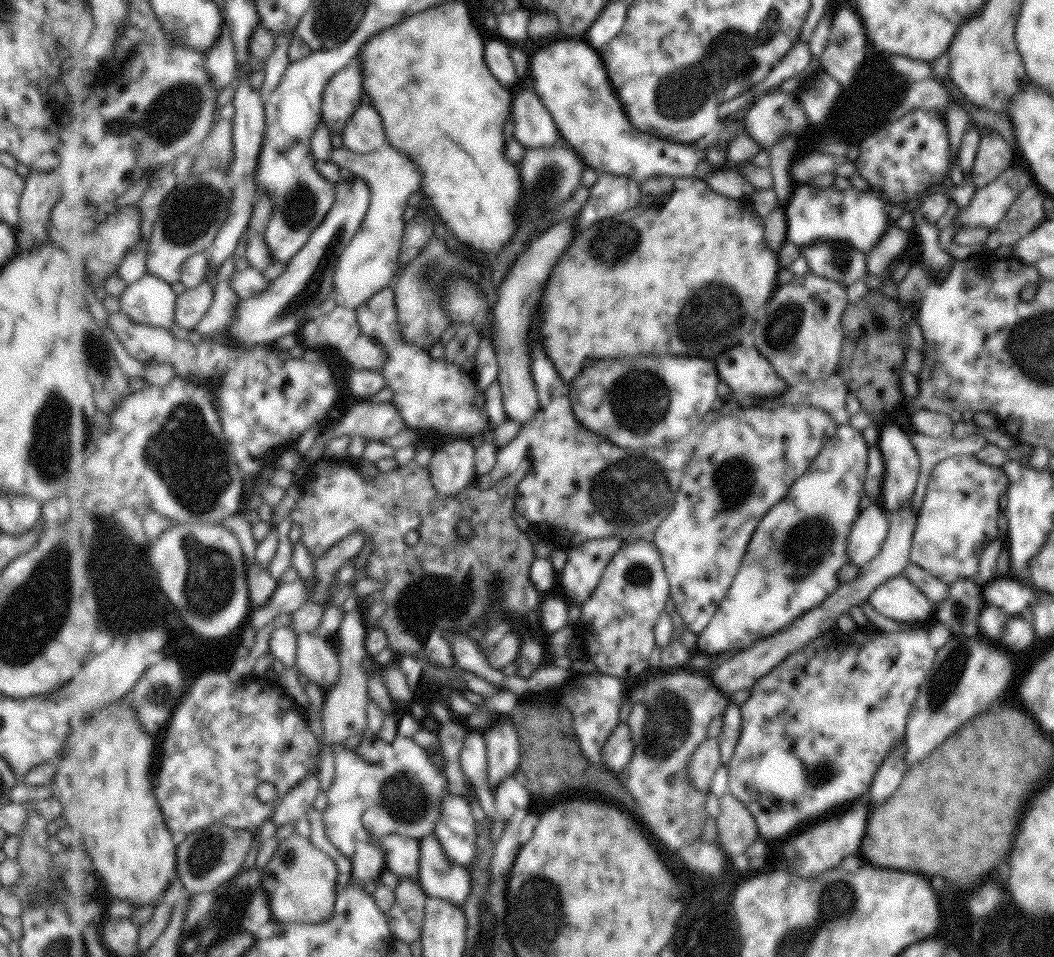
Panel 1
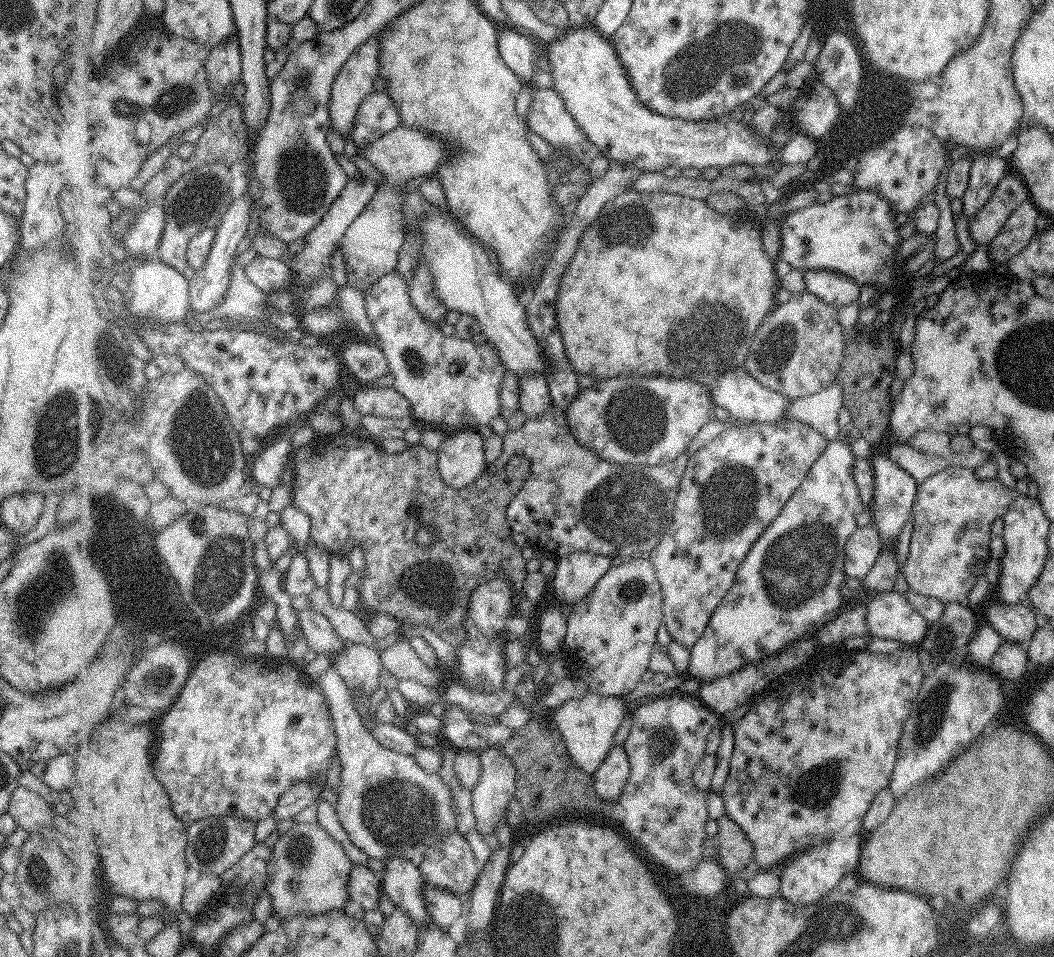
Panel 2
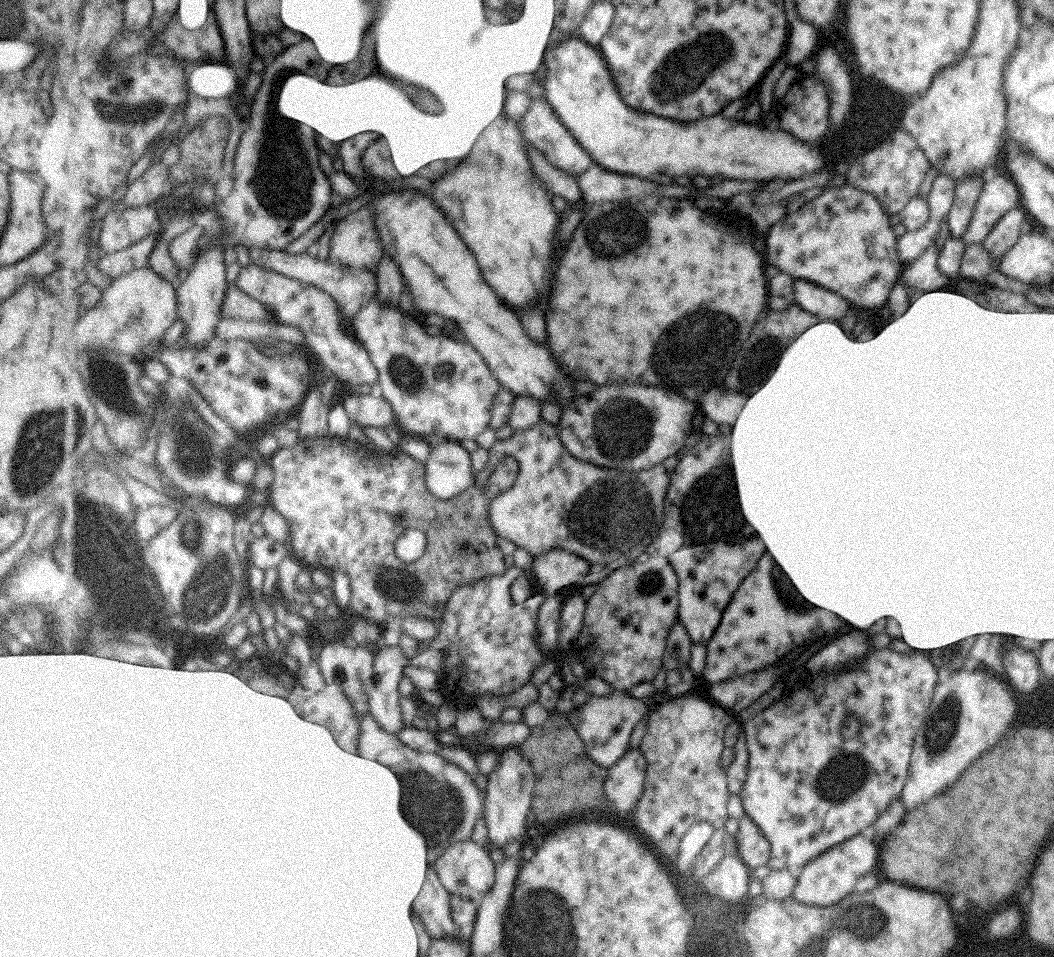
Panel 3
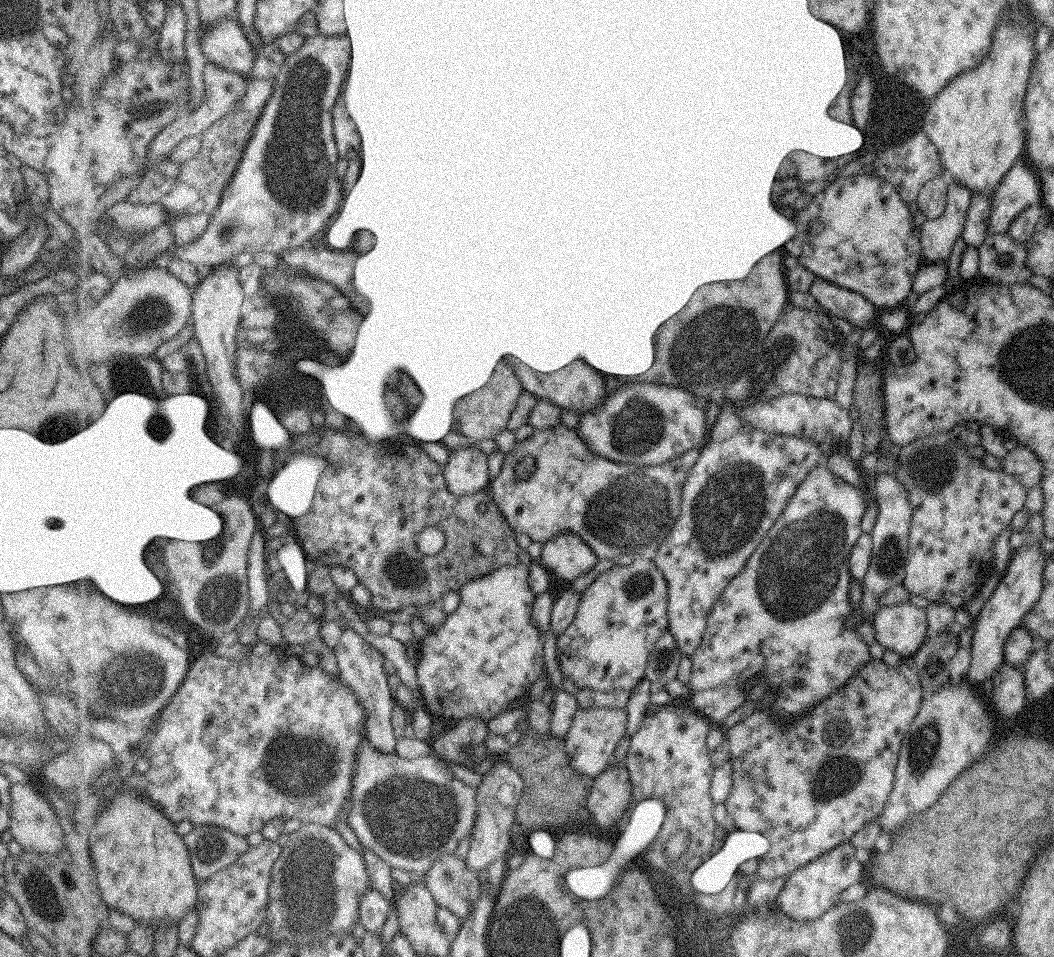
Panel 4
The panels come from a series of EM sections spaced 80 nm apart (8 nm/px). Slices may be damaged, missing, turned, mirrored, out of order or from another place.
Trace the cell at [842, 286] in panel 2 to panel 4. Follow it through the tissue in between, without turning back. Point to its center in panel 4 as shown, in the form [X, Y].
[838, 301]

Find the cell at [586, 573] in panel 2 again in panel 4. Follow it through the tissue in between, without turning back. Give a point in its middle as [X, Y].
[569, 557]

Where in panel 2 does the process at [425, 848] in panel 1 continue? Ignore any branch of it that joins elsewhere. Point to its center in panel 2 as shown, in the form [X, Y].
[446, 907]

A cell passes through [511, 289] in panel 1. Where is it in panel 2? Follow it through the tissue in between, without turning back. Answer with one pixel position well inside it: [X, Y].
[536, 398]

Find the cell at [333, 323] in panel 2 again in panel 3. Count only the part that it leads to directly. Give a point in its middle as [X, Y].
[230, 329]

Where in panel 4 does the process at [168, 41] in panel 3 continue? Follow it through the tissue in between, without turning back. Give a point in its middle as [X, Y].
[225, 44]

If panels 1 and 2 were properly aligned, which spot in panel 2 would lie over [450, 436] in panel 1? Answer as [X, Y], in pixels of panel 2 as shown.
[457, 420]

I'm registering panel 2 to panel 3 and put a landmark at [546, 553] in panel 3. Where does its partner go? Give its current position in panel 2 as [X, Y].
[561, 548]

